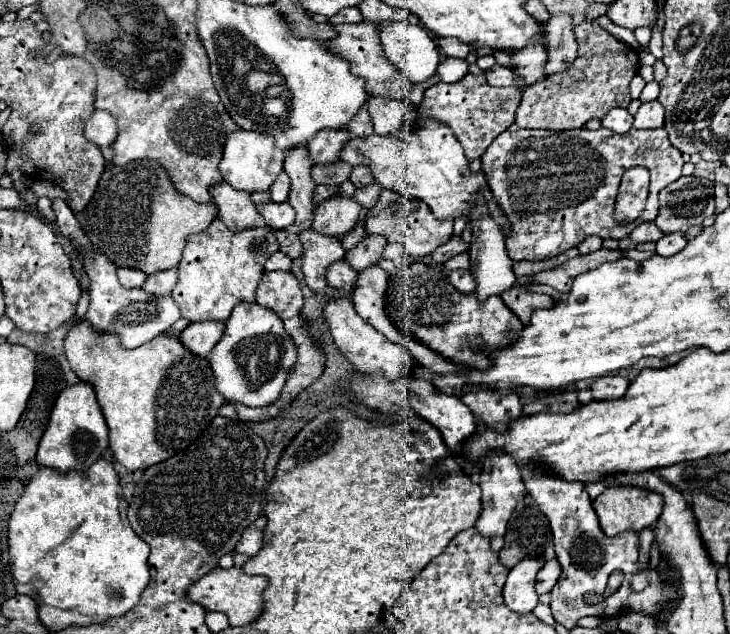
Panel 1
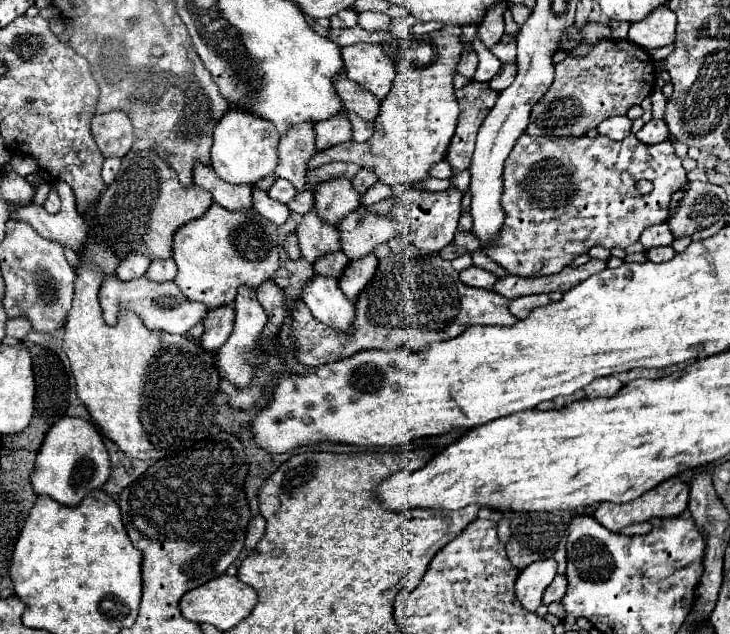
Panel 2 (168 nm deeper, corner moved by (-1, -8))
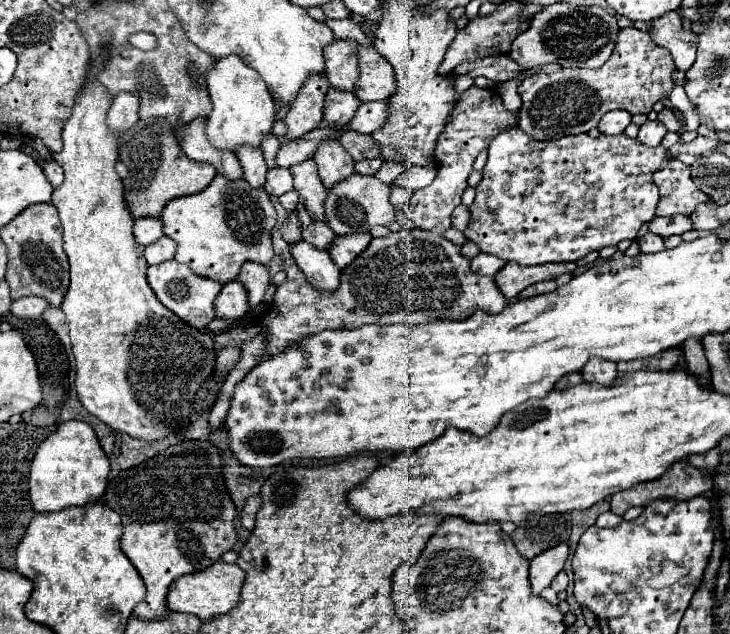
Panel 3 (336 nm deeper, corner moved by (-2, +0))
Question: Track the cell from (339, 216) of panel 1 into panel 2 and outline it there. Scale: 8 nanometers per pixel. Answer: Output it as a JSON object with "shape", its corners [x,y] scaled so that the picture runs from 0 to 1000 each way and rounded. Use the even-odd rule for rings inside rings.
{"shape":[[[447,284],[441,290],[430,290],[427,303],[436,341],[458,356],[493,325],[493,306],[485,300],[479,284]]]}

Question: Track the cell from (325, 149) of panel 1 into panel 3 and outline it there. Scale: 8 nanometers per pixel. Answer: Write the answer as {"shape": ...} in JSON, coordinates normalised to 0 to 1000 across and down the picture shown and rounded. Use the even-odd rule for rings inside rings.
{"shape":[[[451,139],[445,151],[442,189],[459,199],[475,199],[486,183],[486,174],[492,164],[495,158],[484,145],[464,145],[459,139]]]}

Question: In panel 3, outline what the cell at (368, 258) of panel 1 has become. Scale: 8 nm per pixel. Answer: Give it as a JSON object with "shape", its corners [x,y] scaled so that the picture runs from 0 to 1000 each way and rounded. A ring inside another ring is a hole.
{"shape":[[[492,274],[478,278],[470,290],[462,290],[448,303],[445,334],[448,334],[448,353],[462,372],[505,366],[511,356],[533,356],[544,344],[544,334],[533,319],[533,293],[514,284],[511,278],[492,278]]]}

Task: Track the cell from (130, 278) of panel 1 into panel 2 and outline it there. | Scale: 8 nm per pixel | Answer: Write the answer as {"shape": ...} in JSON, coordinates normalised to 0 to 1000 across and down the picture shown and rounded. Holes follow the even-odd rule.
{"shape":[[[178,397],[178,404],[173,404],[173,410],[167,410],[162,420],[162,438],[167,445],[192,438],[203,426],[203,420],[205,420],[205,404],[195,404],[195,397]]]}

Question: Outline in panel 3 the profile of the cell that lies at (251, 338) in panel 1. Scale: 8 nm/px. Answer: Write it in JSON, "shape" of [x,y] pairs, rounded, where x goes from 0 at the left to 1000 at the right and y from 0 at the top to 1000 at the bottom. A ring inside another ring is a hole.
{"shape":[[[347,413],[347,416],[333,420],[325,442],[336,451],[336,457],[341,464],[341,486],[349,486],[349,483],[355,483],[360,476],[360,464],[363,464],[366,451],[368,451],[371,435],[368,435],[368,429],[366,429],[366,423],[360,416]]]}

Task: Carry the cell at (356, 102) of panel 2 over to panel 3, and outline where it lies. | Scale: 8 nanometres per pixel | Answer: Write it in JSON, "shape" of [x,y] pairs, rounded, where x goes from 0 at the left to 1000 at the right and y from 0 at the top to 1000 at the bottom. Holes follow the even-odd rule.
{"shape":[[[462,63],[445,76],[445,110],[448,126],[456,139],[484,145],[486,129],[492,126],[492,104],[489,104],[489,66],[481,63]]]}

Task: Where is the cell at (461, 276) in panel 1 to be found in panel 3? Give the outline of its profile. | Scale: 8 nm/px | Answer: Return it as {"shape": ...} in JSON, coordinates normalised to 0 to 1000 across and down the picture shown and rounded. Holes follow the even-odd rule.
{"shape":[[[662,397],[645,410],[645,426],[656,435],[678,435],[678,429],[684,429],[689,420],[692,420],[692,410]]]}

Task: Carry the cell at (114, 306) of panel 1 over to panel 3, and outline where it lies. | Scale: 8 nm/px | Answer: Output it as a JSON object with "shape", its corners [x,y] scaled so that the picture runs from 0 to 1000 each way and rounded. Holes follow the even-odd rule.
{"shape":[[[232,410],[232,413],[215,416],[215,420],[204,420],[201,445],[204,445],[207,457],[212,461],[215,473],[226,486],[240,492],[248,505],[253,505],[256,511],[278,521],[295,502],[292,498],[292,473],[297,470],[297,464],[305,451],[295,448],[295,442],[275,442],[275,435],[267,435],[264,429],[259,429],[259,423],[253,416]]]}

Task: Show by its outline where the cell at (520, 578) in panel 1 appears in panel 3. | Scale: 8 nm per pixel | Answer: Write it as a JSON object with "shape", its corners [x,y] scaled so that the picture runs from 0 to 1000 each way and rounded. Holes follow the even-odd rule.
{"shape":[[[766,858],[760,864],[752,864],[749,871],[733,877],[725,893],[725,918],[727,931],[733,937],[741,937],[747,927],[752,927],[755,915],[771,899],[771,890],[777,883],[777,858]]]}

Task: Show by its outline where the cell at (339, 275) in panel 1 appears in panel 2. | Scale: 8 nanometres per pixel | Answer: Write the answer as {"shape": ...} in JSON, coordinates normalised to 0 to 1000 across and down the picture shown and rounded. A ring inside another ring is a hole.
{"shape":[[[458,397],[458,401],[447,401],[436,410],[430,410],[430,429],[441,432],[441,435],[455,435],[455,438],[466,438],[468,426],[477,420],[477,404],[471,397]]]}

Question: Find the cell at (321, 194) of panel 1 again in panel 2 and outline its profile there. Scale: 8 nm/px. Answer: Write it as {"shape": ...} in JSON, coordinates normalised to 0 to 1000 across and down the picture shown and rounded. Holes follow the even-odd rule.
{"shape":[[[419,300],[419,303],[408,303],[403,309],[403,315],[397,315],[395,328],[400,334],[408,334],[408,338],[419,338],[425,334],[425,328],[430,325],[430,303],[427,300]]]}

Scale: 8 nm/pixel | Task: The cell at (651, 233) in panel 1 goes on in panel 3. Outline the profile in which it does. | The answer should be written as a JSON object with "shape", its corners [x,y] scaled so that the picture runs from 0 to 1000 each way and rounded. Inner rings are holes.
{"shape":[[[936,338],[930,341],[914,341],[914,344],[905,344],[905,341],[897,341],[892,350],[889,350],[889,366],[895,369],[903,369],[905,375],[916,375],[922,369],[936,369],[941,363],[947,363],[947,347]]]}

